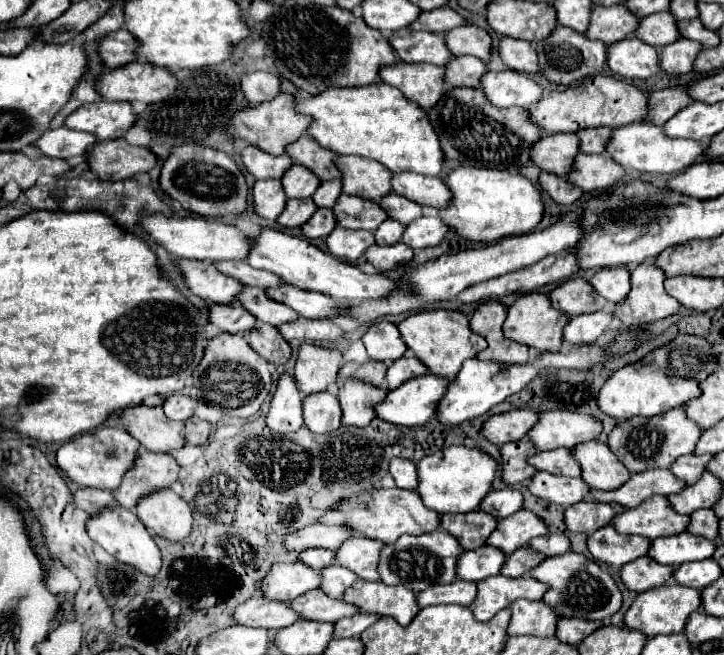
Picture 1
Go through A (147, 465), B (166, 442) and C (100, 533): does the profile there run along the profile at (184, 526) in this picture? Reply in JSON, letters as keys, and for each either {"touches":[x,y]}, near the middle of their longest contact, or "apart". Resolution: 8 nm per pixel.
{"A":{"touches":[151,491]},"B":"apart","C":{"touches":[143,524]}}

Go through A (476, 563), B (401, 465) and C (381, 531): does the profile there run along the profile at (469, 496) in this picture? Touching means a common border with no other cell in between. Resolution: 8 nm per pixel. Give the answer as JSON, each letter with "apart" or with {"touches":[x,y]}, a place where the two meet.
{"A":"apart","B":{"touches":[416,476]},"C":{"touches":[424,504]}}

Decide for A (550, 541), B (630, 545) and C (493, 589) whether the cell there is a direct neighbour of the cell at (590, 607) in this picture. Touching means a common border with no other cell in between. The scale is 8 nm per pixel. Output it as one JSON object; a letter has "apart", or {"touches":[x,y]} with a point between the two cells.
{"A":{"touches":[557,554]},"B":{"touches":[598,562]},"C":{"touches":[539,581]}}

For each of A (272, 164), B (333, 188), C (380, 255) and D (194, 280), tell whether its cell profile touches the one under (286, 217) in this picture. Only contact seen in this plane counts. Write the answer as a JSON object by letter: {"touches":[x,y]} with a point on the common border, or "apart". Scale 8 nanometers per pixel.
{"A":"apart","B":{"touches":[313,202]},"C":"apart","D":"apart"}

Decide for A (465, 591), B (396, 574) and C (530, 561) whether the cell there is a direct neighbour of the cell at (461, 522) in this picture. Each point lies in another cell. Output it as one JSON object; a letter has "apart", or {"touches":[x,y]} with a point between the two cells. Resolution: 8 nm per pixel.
{"A":"apart","B":{"touches":[452,537]},"C":"apart"}

